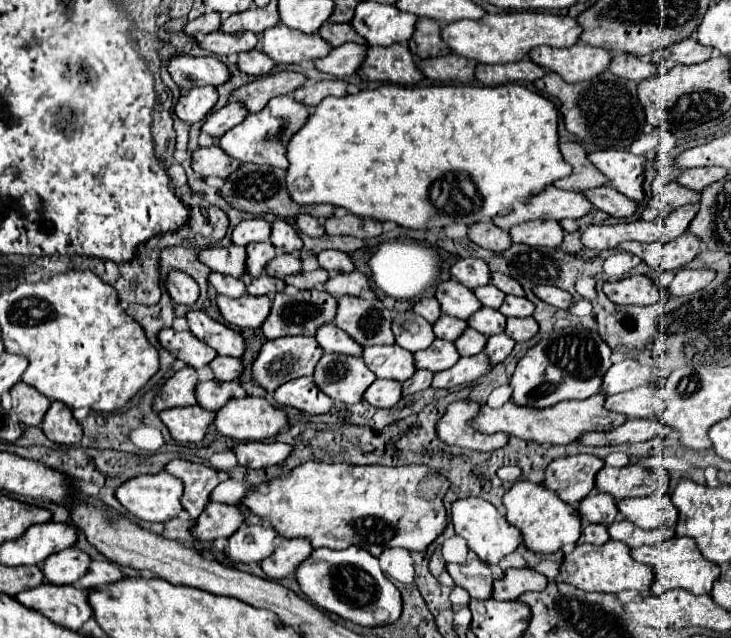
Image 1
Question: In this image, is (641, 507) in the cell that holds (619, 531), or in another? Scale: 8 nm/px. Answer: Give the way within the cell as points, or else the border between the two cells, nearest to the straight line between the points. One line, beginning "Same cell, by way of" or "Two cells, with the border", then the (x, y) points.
Two cells, with the border (620, 516), (622, 518), (628, 519), (629, 521), (631, 521), (631, 523), (637, 525), (638, 528), (644, 530), (658, 529), (663, 527), (674, 528)

